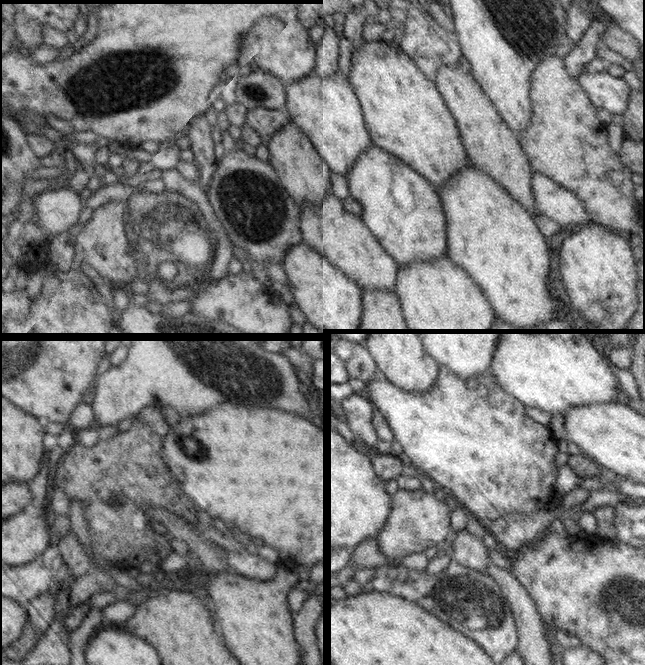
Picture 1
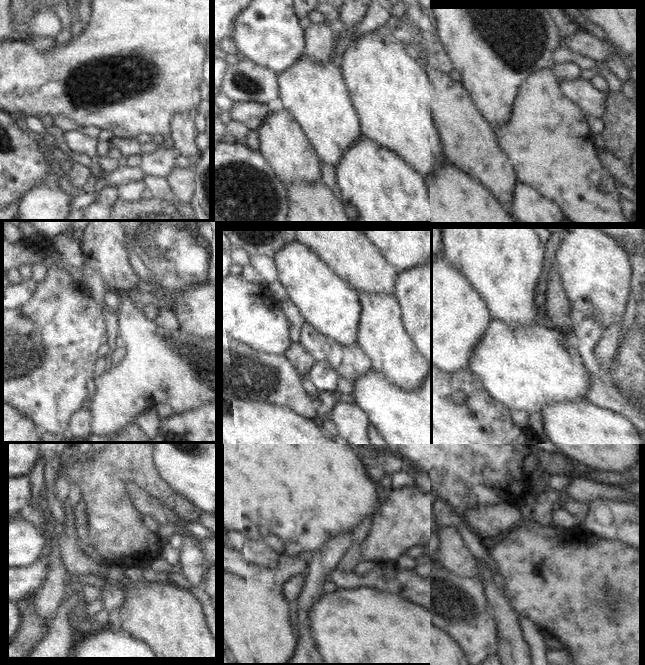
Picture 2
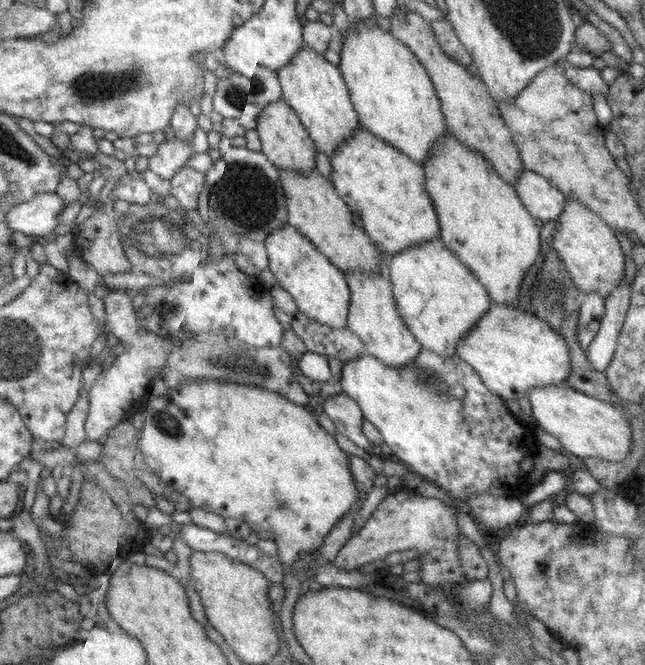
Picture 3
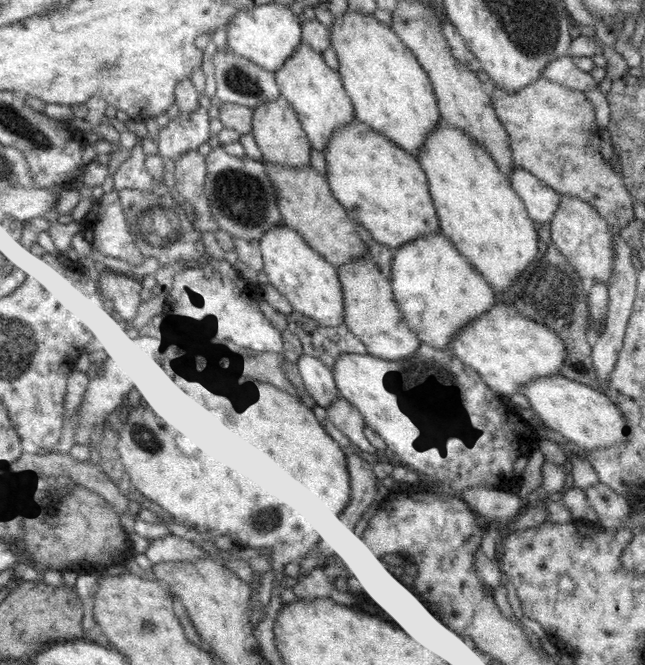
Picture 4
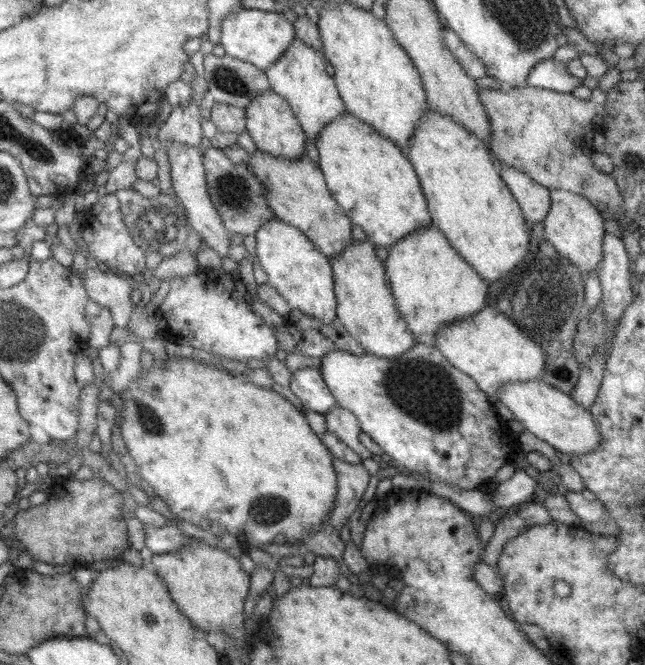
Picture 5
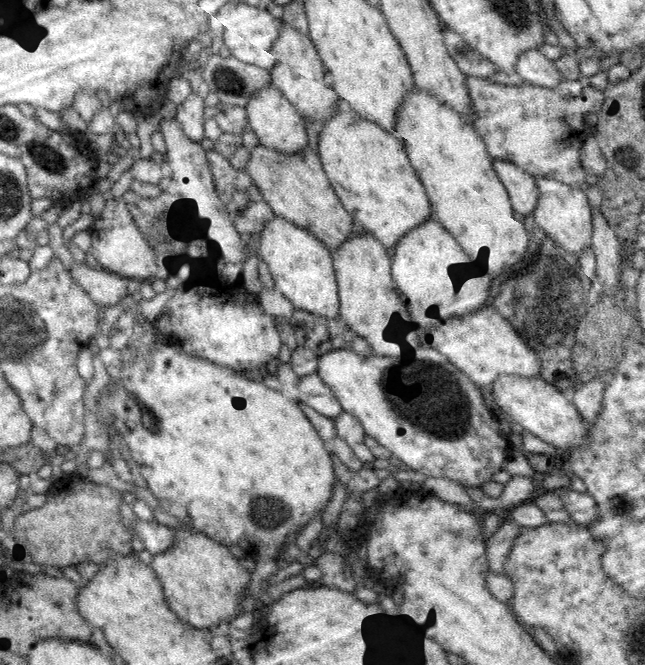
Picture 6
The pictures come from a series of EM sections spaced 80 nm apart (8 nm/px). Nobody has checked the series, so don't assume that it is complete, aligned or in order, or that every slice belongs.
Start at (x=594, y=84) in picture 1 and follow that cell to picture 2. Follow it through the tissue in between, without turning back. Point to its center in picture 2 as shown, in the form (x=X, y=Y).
(x=591, y=101)

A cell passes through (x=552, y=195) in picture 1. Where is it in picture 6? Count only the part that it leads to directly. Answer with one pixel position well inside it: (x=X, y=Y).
(x=522, y=190)

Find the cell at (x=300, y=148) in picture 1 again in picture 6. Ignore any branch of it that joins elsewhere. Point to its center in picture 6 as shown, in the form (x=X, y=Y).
(x=277, y=124)

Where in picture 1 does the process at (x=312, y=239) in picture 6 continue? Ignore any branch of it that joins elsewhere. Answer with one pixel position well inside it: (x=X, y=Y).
(x=326, y=296)

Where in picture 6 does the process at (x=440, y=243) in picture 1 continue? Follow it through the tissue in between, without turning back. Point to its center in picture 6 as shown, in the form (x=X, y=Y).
(x=368, y=169)

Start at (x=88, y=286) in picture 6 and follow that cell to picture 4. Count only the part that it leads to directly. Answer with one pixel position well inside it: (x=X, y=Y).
(x=127, y=293)

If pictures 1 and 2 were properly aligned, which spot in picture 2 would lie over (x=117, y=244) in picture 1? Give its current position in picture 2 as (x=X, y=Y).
(x=114, y=254)

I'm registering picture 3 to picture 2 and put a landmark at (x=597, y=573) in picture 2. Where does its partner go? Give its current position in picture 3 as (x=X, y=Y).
(x=606, y=574)

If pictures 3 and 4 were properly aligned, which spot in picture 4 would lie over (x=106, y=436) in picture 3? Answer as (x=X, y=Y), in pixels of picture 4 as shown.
(x=97, y=440)

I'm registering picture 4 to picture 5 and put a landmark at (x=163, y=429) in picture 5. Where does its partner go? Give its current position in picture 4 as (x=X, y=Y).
(x=152, y=441)

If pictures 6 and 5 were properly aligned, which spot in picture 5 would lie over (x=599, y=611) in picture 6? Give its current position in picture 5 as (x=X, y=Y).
(x=594, y=607)

